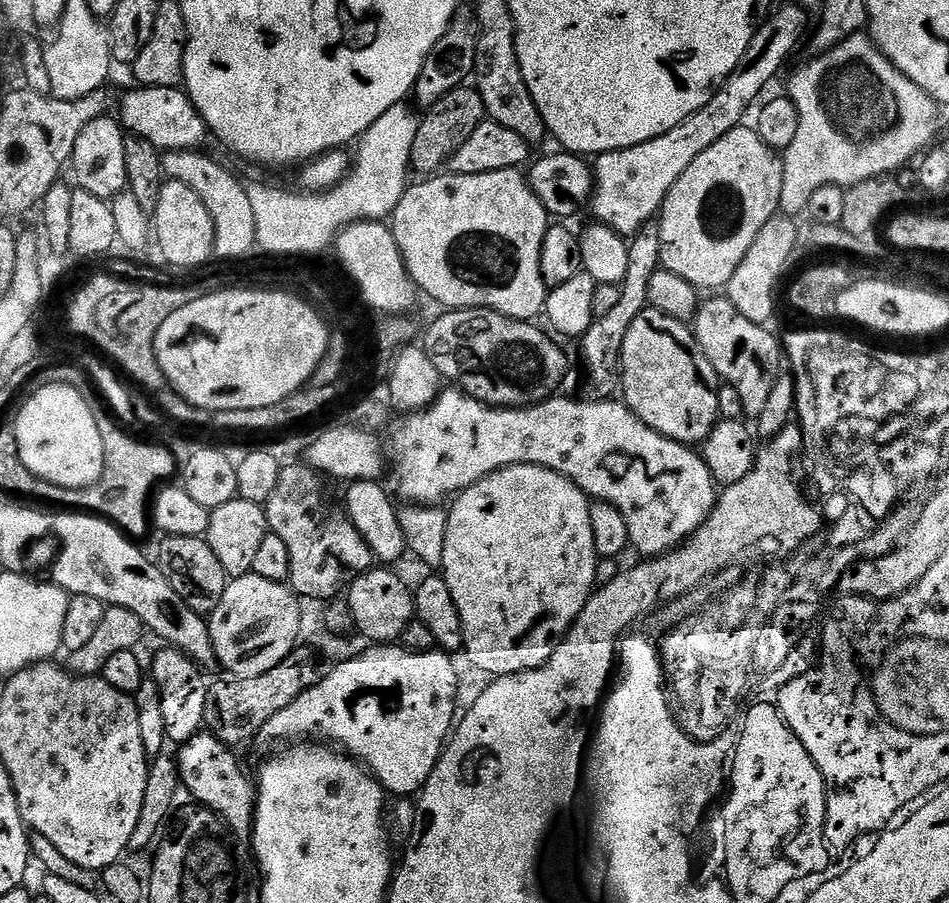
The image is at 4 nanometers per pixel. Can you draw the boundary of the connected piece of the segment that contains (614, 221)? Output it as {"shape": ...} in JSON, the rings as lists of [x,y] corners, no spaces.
{"shape":[[[799,3],[784,4],[773,7],[764,17],[759,30],[750,42],[750,50],[742,54],[742,62],[730,74],[730,78],[702,106],[702,110],[694,110],[686,122],[678,122],[674,130],[666,130],[658,138],[650,138],[650,142],[642,142],[638,146],[630,146],[613,152],[602,152],[594,160],[594,183],[590,209],[597,221],[607,228],[613,228],[619,236],[631,238],[659,213],[664,205],[666,194],[682,178],[686,166],[702,154],[702,150],[710,150],[718,138],[726,138],[730,130],[741,127],[745,123],[744,115],[748,107],[754,104],[762,86],[775,76],[780,76],[780,67],[788,60],[788,55],[796,48],[800,35],[804,32],[805,9]]]}

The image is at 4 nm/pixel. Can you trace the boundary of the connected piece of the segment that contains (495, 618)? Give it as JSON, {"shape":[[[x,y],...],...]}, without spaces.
{"shape":[[[515,464],[509,468],[500,468],[482,478],[477,484],[464,489],[451,501],[452,508],[447,509],[448,525],[446,526],[446,554],[442,554],[442,575],[450,594],[454,597],[454,606],[458,606],[458,618],[462,618],[464,635],[463,651],[468,652],[471,661],[486,670],[491,678],[518,674],[541,668],[553,654],[560,640],[563,640],[573,622],[591,598],[597,587],[595,566],[597,562],[594,546],[594,530],[590,527],[590,498],[572,480],[567,480],[553,468],[543,468],[541,464]]]}

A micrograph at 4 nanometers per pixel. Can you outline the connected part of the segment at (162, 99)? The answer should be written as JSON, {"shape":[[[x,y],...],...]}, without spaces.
{"shape":[[[133,87],[133,92],[124,96],[120,104],[118,120],[131,135],[140,136],[150,142],[161,153],[191,152],[203,149],[204,143],[210,140],[210,133],[202,114],[194,106],[183,87],[178,88],[146,88]]]}

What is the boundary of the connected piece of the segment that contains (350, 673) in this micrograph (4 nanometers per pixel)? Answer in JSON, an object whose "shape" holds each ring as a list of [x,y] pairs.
{"shape":[[[395,643],[376,644],[368,646],[365,652],[342,661],[337,668],[323,676],[294,699],[290,706],[270,718],[265,723],[263,735],[273,736],[276,740],[289,736],[292,739],[289,741],[292,742],[300,742],[305,738],[316,742],[331,742],[347,755],[367,765],[384,787],[385,793],[392,795],[393,792],[396,796],[404,796],[400,798],[415,797],[440,761],[444,745],[450,739],[458,716],[456,695],[459,686],[451,655],[443,650],[410,652]]]}

